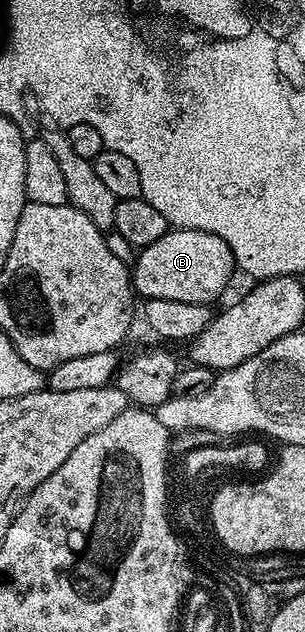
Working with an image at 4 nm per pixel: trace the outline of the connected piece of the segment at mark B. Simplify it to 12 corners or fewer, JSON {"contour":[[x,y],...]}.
{"contour":[[172,230],[142,248],[144,300],[214,304],[237,268],[221,237]]}

